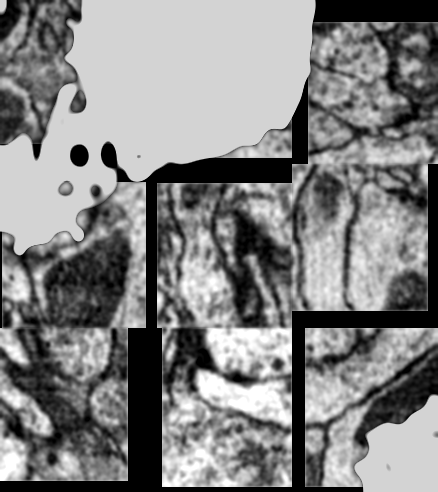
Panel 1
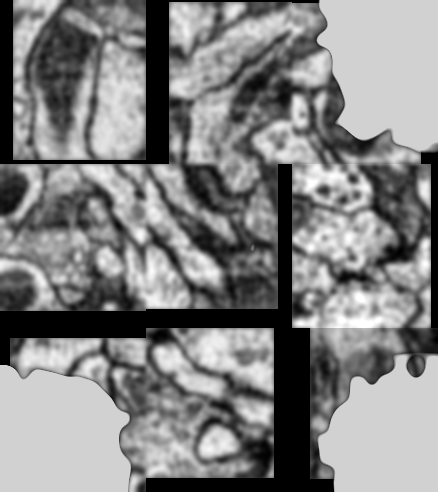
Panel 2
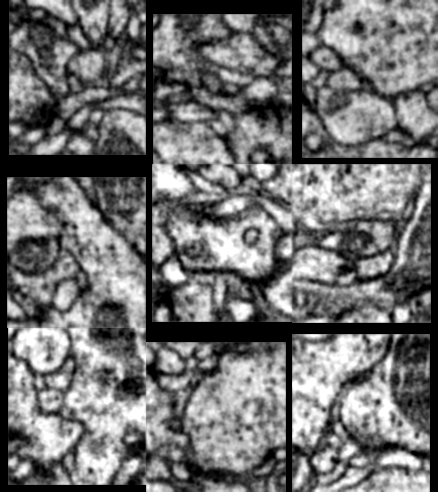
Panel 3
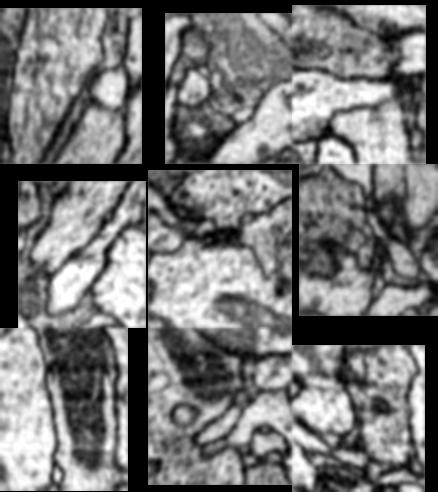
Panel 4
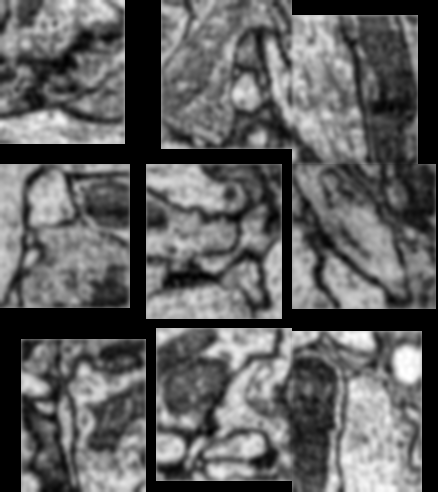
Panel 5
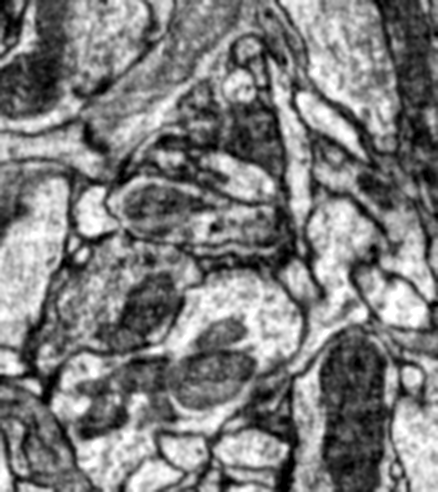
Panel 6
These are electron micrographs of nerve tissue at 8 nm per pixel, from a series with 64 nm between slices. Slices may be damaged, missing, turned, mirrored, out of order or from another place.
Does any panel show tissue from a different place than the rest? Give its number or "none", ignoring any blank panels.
3

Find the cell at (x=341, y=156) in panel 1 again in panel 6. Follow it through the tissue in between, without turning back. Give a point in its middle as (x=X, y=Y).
(x=234, y=329)

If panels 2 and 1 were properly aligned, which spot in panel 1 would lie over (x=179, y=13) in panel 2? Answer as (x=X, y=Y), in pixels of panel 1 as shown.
(x=309, y=333)

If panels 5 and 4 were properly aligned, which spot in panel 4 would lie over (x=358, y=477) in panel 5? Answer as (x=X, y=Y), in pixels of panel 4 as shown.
(x=31, y=441)

